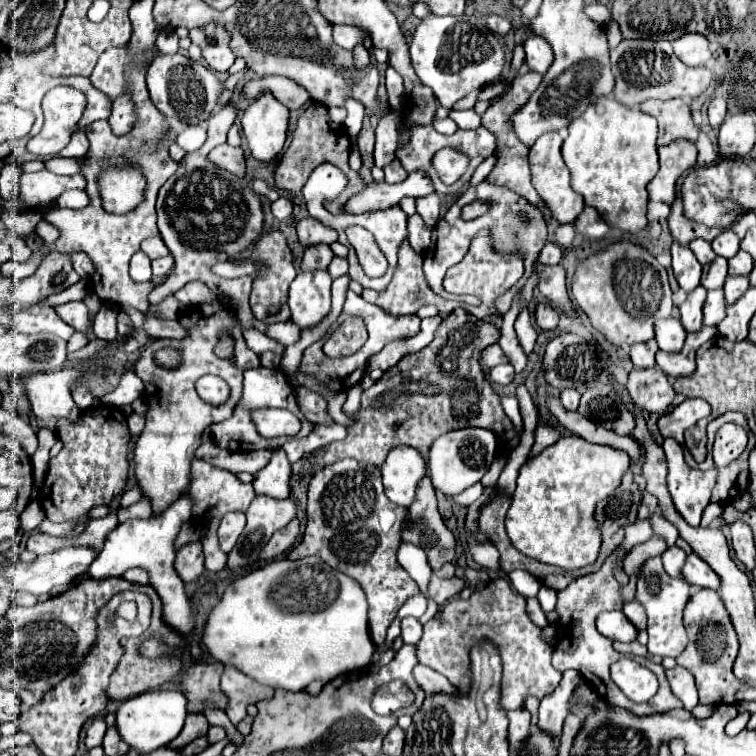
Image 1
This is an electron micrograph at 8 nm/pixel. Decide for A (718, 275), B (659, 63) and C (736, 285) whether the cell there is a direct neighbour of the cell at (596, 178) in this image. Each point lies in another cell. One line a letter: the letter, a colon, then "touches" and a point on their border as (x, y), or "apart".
A: apart
B: touches (623, 102)
C: apart

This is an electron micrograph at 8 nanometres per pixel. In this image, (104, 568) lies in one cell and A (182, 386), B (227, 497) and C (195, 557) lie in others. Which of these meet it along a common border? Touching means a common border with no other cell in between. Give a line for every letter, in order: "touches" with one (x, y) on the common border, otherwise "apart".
A: touches (169, 505)
B: touches (195, 503)
C: touches (176, 570)

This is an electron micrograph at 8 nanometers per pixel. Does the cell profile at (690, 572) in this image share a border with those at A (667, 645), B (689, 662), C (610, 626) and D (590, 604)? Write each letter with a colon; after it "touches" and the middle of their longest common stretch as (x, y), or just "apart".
A: touches (688, 582)
B: touches (706, 587)
C: apart
D: apart

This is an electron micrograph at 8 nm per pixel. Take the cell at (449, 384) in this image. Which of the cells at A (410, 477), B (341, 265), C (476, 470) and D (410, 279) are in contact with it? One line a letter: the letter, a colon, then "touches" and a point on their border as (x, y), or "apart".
A: touches (401, 445)
B: apart
C: touches (476, 427)
D: touches (450, 312)

